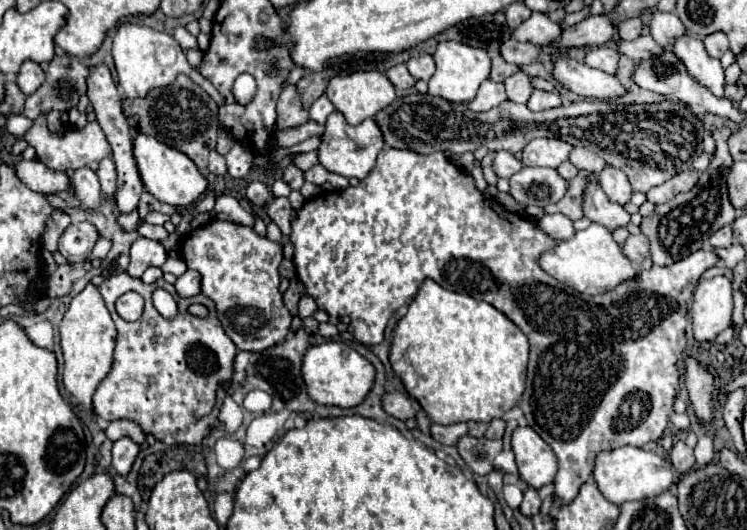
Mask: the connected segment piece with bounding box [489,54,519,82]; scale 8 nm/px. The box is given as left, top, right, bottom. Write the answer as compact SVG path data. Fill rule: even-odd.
M497 54L497 56L493 56L493 70L491 70L491 80L495 80L495 82L505 82L511 74L515 74L515 72L519 72L519 66L517 64L509 64L509 62L505 62L505 58L501 56L501 54Z

